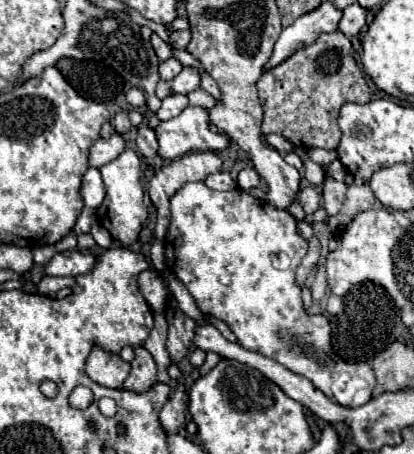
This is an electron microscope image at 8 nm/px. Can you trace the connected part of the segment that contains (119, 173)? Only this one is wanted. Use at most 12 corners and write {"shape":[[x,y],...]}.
{"shape":[[124,148],[100,168],[98,222],[122,246],[136,242],[148,210],[140,156]]}

